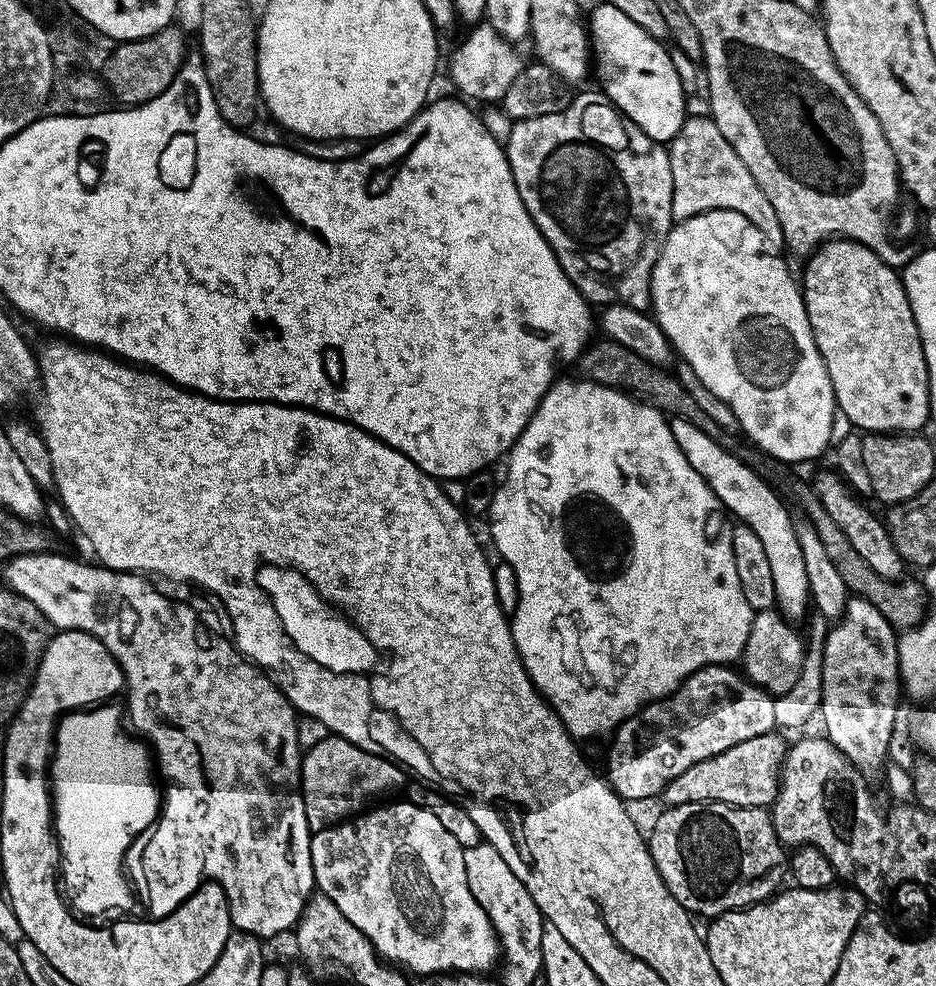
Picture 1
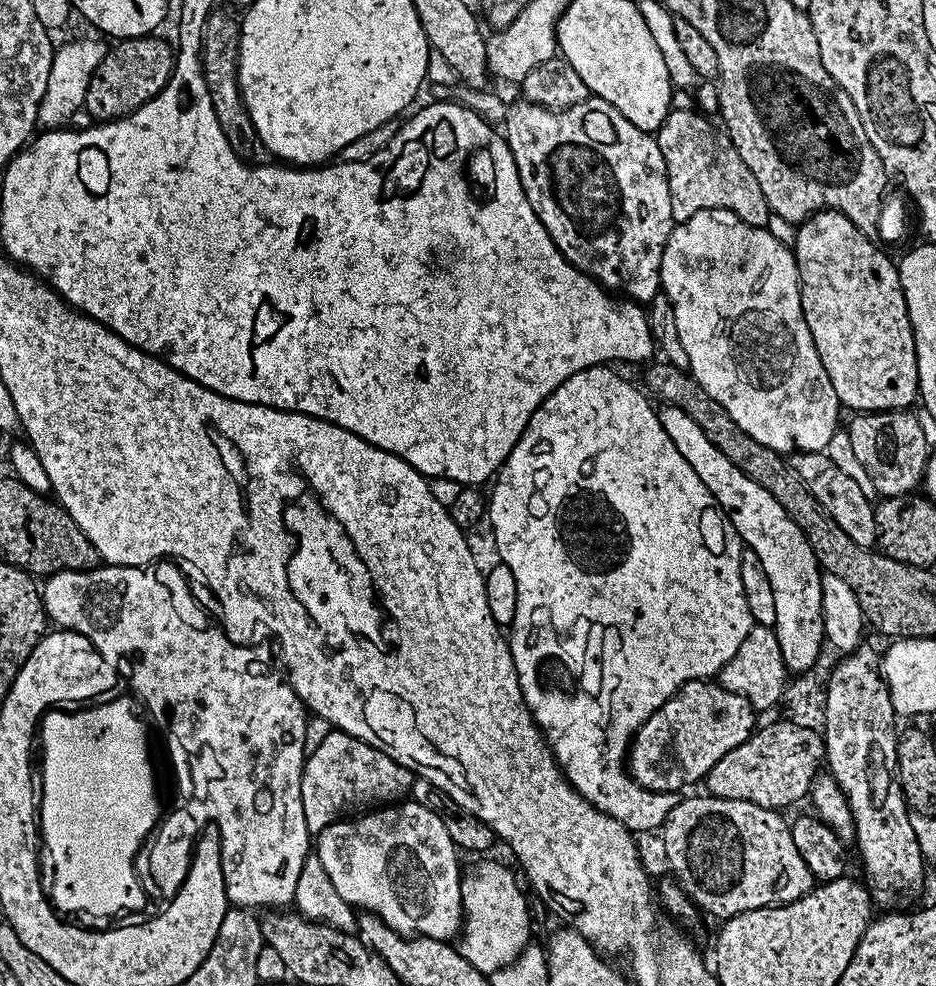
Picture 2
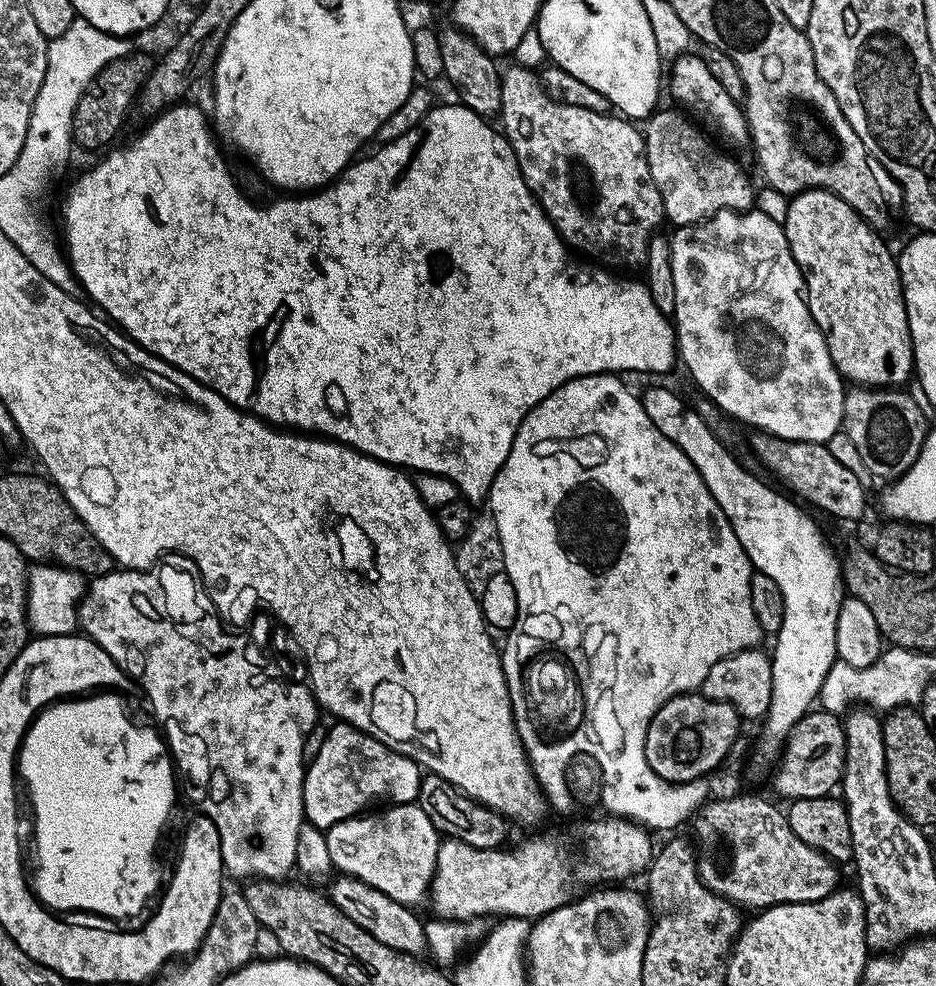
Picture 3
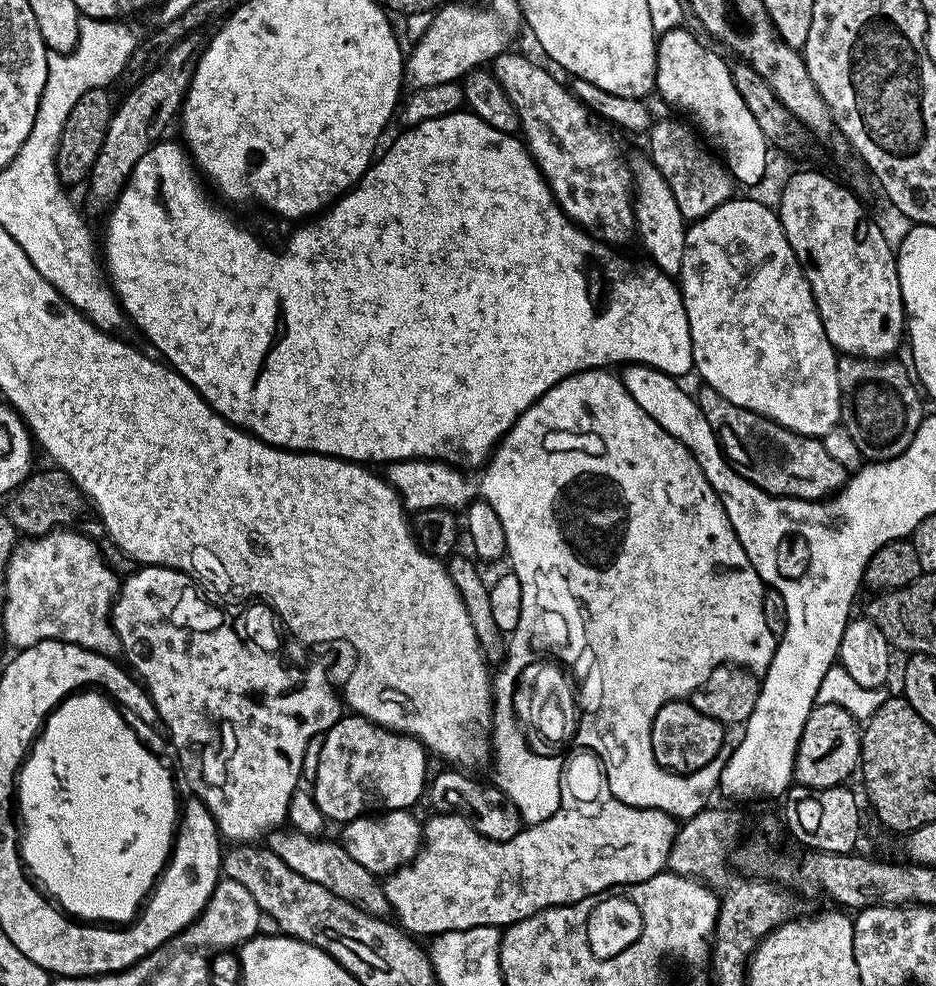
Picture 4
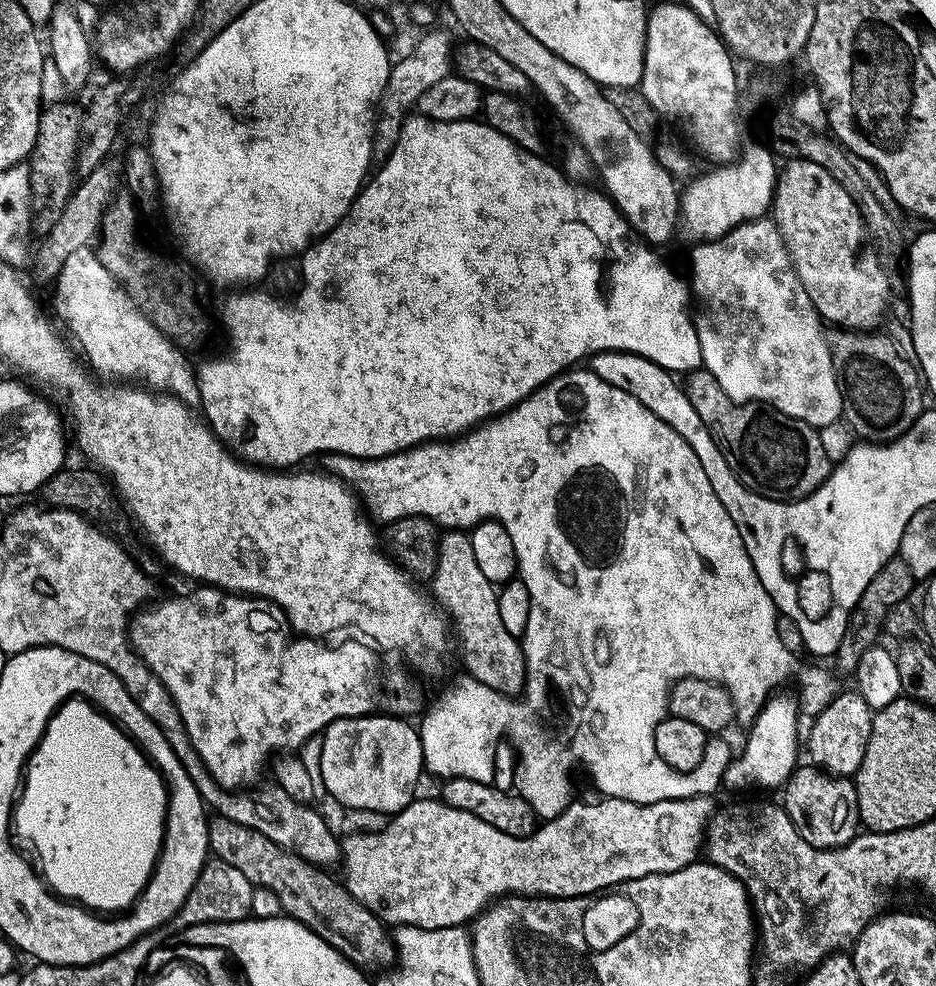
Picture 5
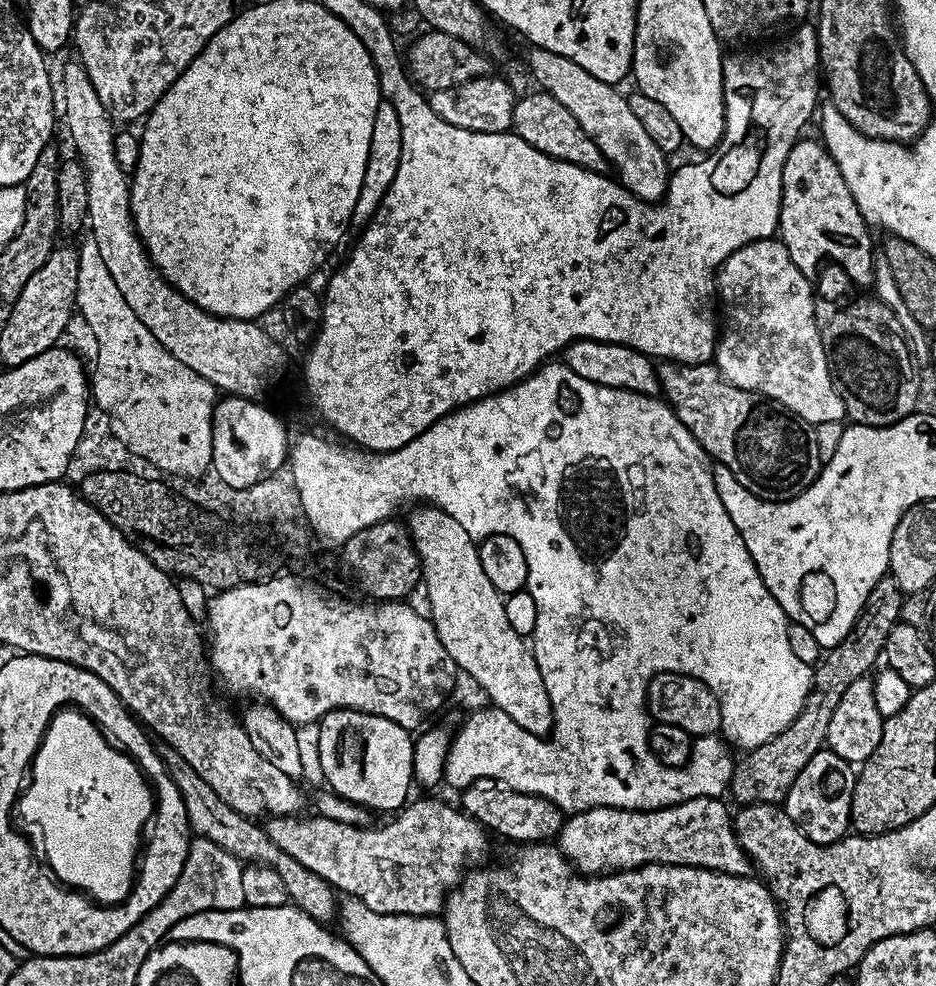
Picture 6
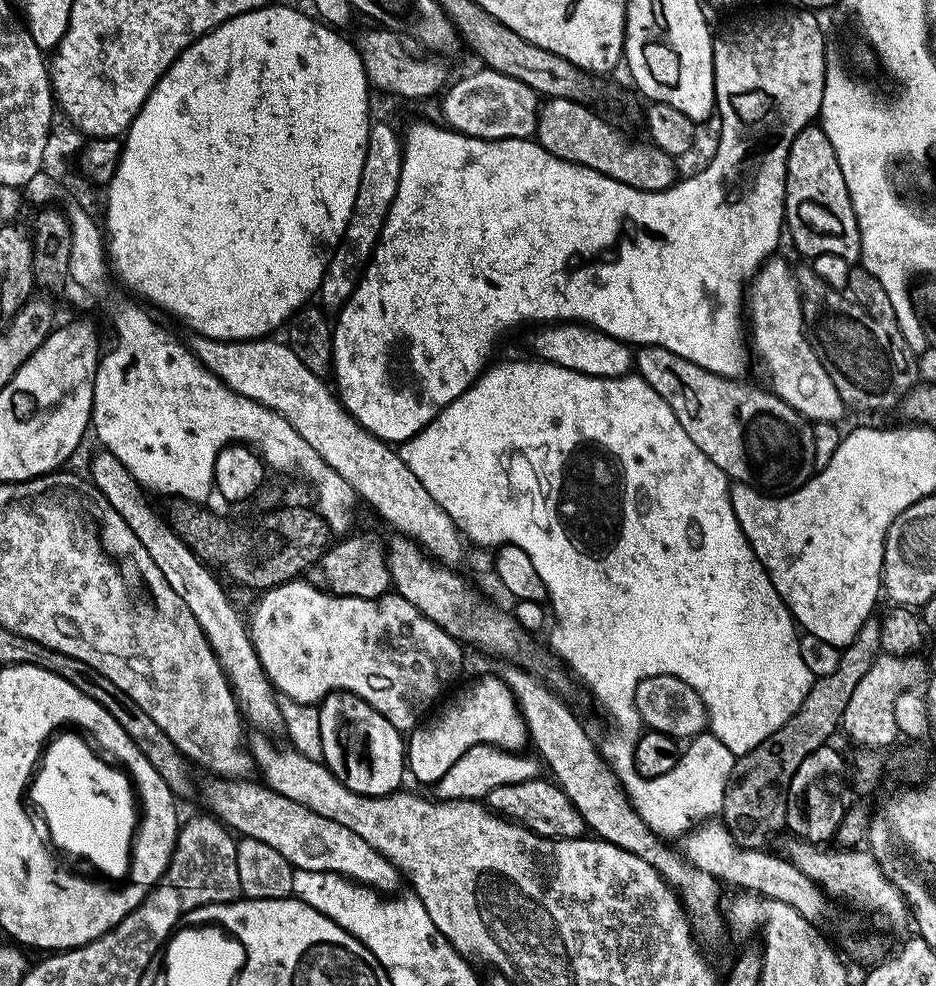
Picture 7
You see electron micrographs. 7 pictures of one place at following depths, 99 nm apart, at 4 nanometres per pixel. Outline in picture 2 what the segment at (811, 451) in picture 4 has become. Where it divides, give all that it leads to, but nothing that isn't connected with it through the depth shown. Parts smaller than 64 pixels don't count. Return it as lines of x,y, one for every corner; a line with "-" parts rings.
827,451
823,452
793,452
787,457
788,465
796,471
798,478
809,488
810,494
821,503
826,514
830,516
853,539
858,546
875,549
876,523
874,514
876,509
873,501
862,494
862,490
843,470
838,470
834,462
830,462

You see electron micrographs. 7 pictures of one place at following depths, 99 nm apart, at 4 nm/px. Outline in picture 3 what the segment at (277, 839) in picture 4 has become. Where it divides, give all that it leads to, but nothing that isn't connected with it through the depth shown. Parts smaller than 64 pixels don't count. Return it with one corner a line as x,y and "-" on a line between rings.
340,874
335,878
337,880
332,884
330,899
338,906
338,910
342,910
342,914
346,914
346,918
350,918
350,922
358,922
358,926
362,926
366,934
378,938
378,942
404,953
405,956
419,957
420,951
423,953
427,949
425,921
419,920
409,905
394,902
394,898
382,894
382,890
374,890
374,886
366,886
366,882
353,876

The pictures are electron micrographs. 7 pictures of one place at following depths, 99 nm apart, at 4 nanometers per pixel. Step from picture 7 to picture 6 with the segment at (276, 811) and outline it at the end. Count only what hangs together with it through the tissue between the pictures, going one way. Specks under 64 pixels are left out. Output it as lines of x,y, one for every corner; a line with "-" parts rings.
415,800
382,828
347,824
319,814
303,820
297,814
271,817
266,831
290,858
302,862
337,893
361,900
370,910
391,916
435,917
443,913
445,900
464,879
468,860
472,866
483,861
490,836
459,807
451,808
444,800

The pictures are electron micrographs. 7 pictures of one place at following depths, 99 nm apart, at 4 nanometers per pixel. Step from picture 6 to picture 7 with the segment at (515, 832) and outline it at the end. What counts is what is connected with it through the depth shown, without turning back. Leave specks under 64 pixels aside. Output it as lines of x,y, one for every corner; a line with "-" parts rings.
548,778
494,786
494,790
487,794
486,804
496,815
511,820
513,824
521,824
523,828
529,828
539,836
548,836
552,840
578,840
586,832
582,814
578,814
578,810
570,802
570,798
566,798
560,785

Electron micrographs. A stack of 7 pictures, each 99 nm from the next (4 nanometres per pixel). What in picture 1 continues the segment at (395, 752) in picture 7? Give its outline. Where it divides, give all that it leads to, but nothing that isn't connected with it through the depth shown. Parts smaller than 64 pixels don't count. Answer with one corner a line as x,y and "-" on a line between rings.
330,734
318,746
303,753
300,766
300,793
304,796
306,822
312,832
347,821
387,801
406,784
405,769
386,756
370,754
341,736

